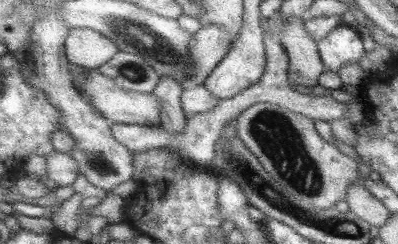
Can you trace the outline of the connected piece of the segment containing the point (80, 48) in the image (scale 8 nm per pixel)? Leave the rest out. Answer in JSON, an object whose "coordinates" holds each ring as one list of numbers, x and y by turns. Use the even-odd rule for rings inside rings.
{"coordinates":[[72,28,66,40,66,52,73,65,98,69,107,64,120,48,111,38,91,28]]}

